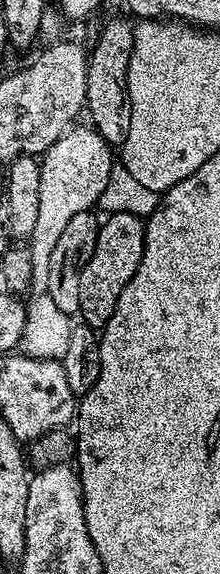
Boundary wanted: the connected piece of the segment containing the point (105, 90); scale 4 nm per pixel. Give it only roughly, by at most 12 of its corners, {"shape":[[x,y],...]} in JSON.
{"shape":[[111,19],[90,49],[86,111],[113,148],[129,132],[134,25]]}

